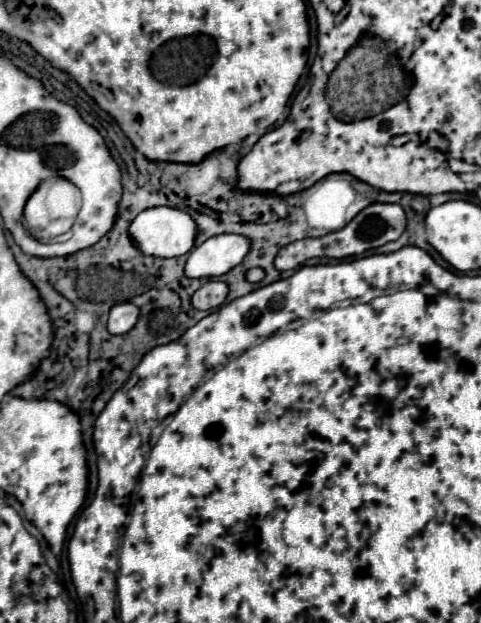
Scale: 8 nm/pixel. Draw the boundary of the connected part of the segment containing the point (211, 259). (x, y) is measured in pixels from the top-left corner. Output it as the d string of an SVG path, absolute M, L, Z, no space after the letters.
M215 235L191 249L185 263L185 275L195 279L225 275L243 261L249 245L249 239L241 235Z

